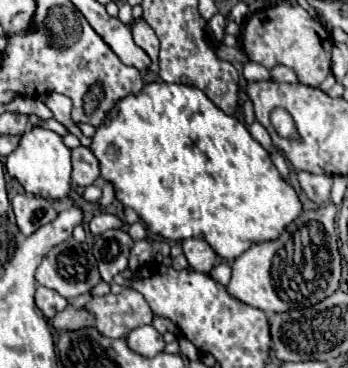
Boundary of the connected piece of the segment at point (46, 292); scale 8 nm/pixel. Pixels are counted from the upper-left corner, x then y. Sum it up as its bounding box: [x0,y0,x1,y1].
[36,286,68,320]

